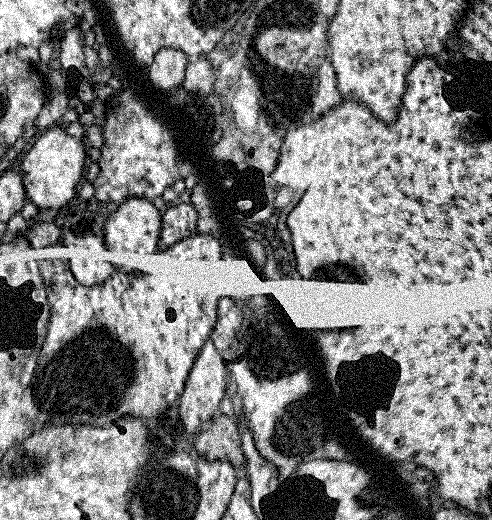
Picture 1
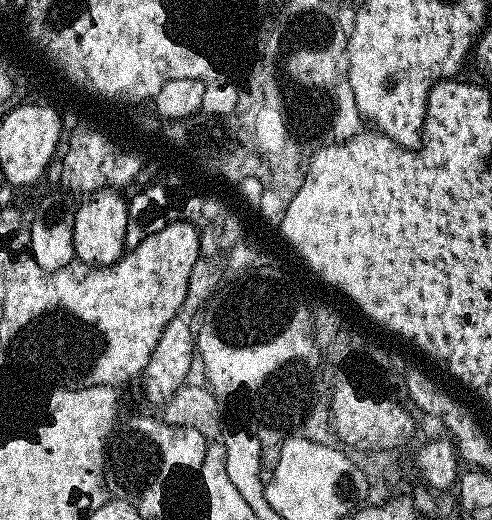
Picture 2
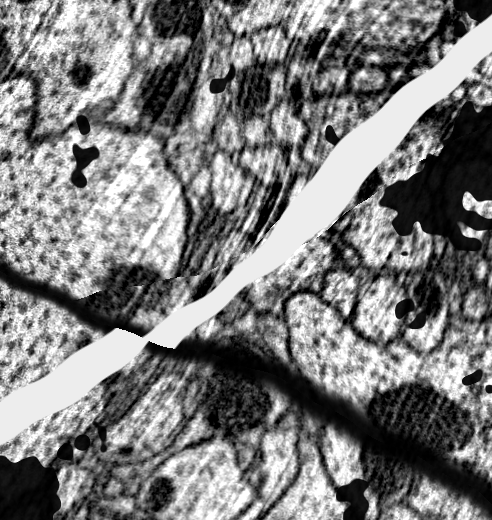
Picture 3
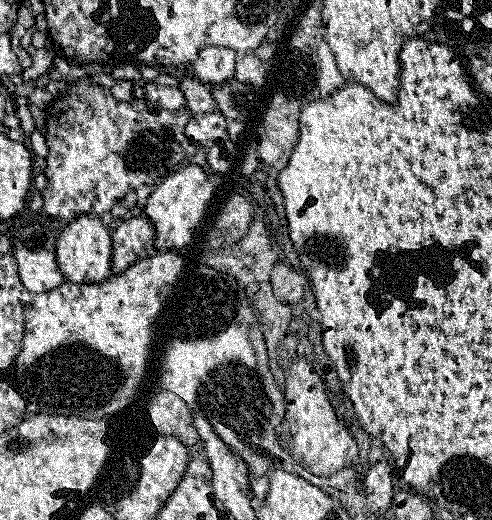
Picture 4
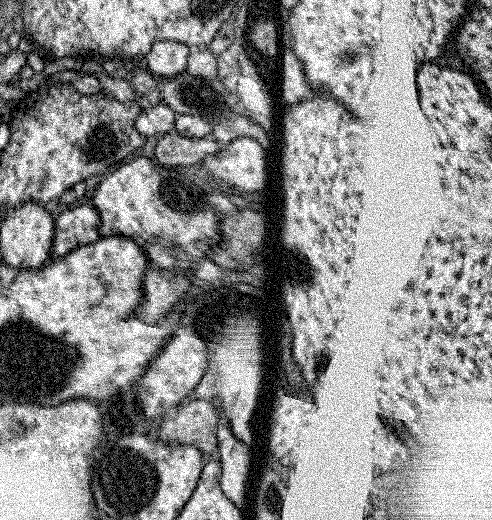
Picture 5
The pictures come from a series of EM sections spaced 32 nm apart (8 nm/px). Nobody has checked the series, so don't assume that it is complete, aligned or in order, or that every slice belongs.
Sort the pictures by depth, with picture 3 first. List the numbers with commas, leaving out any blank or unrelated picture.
3, 2, 5, 4, 1

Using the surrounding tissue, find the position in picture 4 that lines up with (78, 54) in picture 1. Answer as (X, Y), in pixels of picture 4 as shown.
(12, 57)

